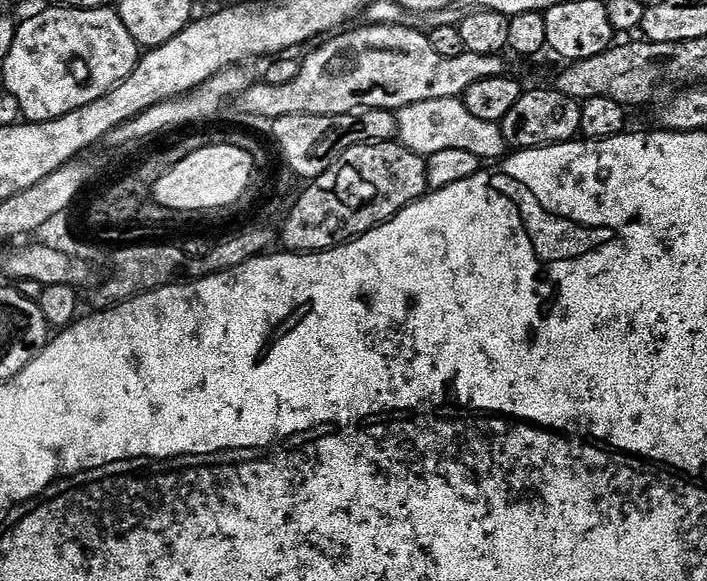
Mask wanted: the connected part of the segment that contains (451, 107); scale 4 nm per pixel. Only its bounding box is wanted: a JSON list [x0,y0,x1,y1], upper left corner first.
[396,98,509,162]

